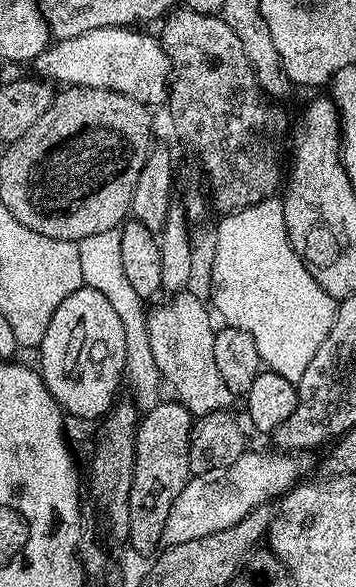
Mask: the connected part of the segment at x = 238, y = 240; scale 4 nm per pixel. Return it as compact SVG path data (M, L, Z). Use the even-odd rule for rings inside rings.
M278 198L265 199L252 207L224 214L219 220L219 228L215 231L215 256L211 259L211 283L215 288L211 291L210 302L213 307L215 302L214 310L217 315L219 310L226 326L245 329L245 333L253 337L266 370L281 373L285 381L298 385L305 369L309 369L309 361L313 361L313 353L321 349L321 341L325 341L333 329L336 300L320 289L299 254L291 248L283 220L283 205Z

